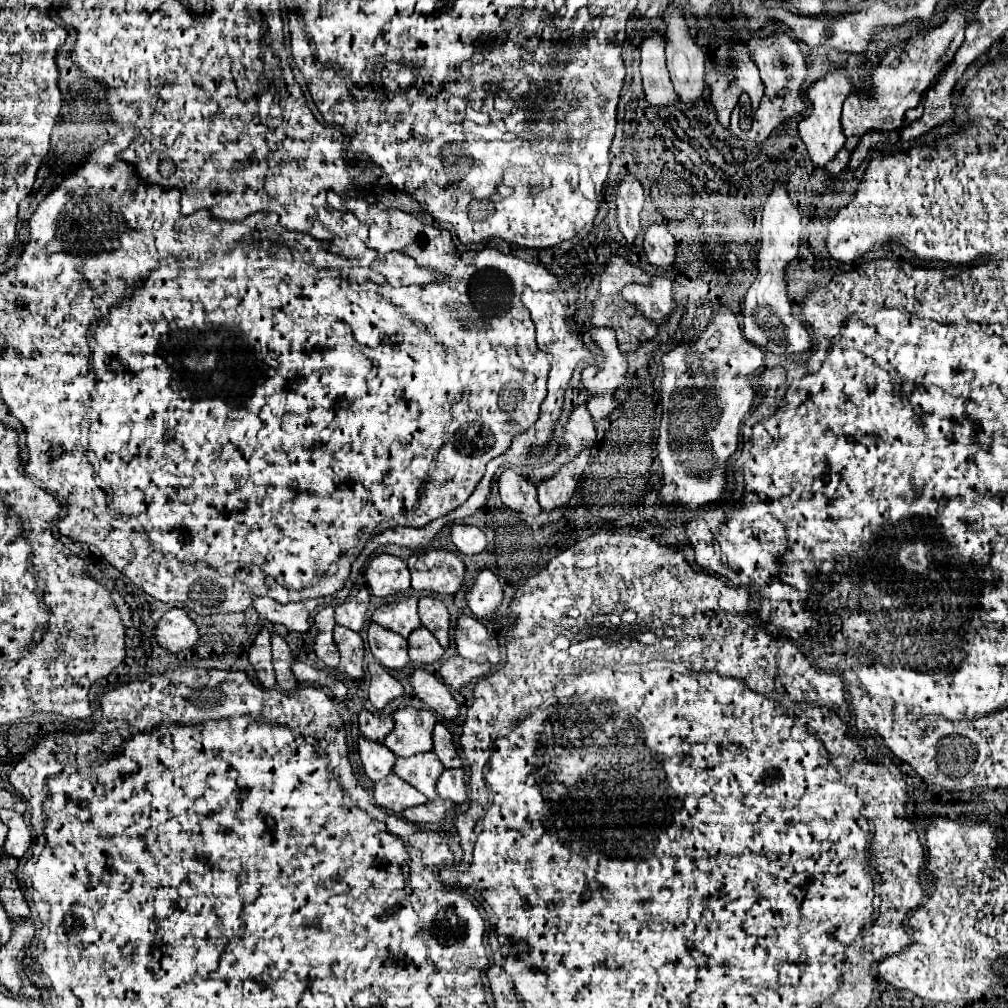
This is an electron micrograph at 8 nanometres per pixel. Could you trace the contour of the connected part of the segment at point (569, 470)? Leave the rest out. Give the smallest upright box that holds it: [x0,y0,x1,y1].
[537,448,589,510]

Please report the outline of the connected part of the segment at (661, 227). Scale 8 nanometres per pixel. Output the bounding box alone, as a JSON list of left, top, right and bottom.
[643,224,675,268]

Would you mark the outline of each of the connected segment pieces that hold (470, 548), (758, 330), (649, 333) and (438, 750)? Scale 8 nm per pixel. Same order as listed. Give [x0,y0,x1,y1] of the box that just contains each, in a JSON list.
[[451,524,485,554],[743,180,811,354],[591,294,657,352],[433,722,461,768]]

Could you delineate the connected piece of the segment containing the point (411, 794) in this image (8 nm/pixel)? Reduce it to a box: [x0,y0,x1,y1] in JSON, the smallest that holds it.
[375,774,427,814]

